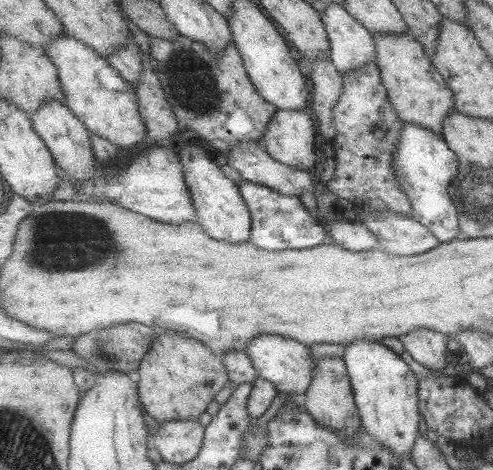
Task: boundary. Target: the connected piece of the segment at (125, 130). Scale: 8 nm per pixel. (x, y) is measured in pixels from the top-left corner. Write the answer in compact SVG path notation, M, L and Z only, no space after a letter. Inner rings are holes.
M68 34L49 44L47 51L61 69L63 87L70 109L85 121L93 133L111 140L126 150L134 150L148 138L149 128L141 111L138 88L126 80L109 59L102 56L96 48Z

